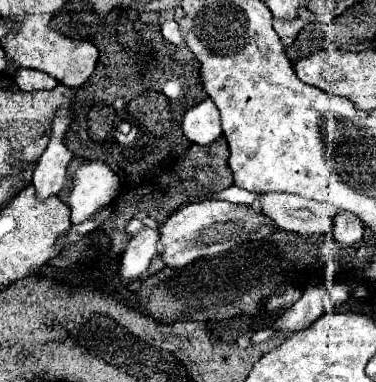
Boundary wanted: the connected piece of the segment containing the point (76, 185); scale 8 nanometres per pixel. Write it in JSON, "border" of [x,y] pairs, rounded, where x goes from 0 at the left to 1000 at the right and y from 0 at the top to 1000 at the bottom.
{"border":[[[218,419],[176,508],[176,534],[191,550],[191,586],[213,586],[266,539],[293,534],[319,497],[319,466],[287,429],[271,419]]]}

